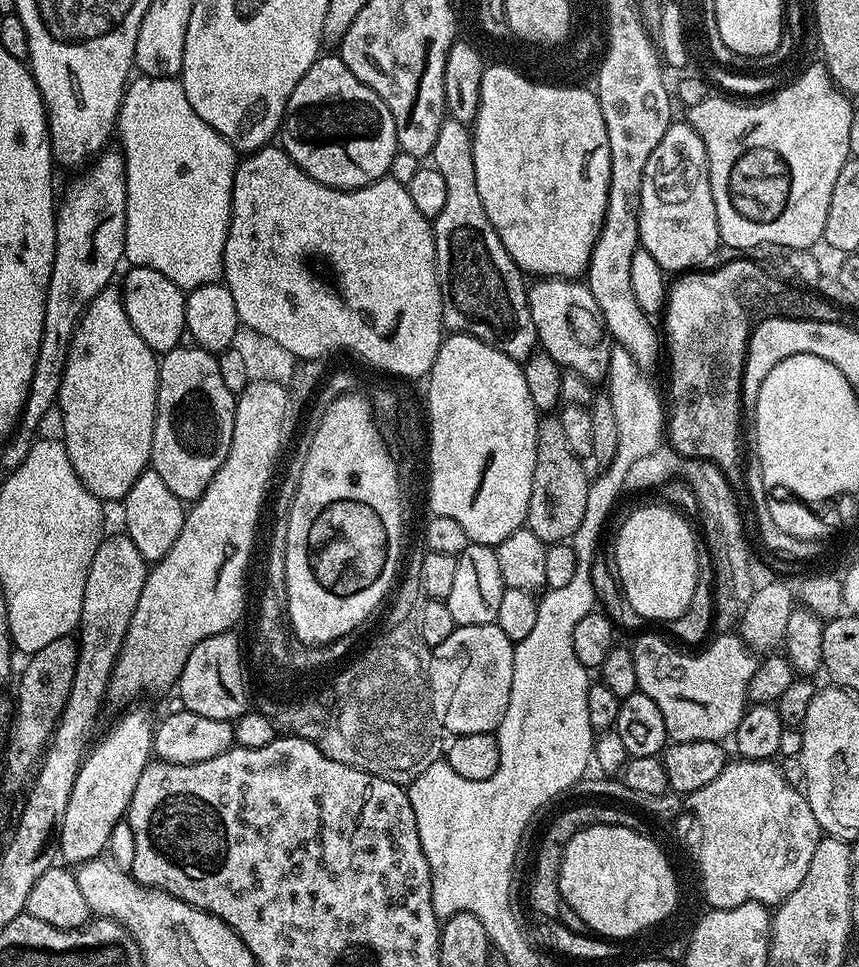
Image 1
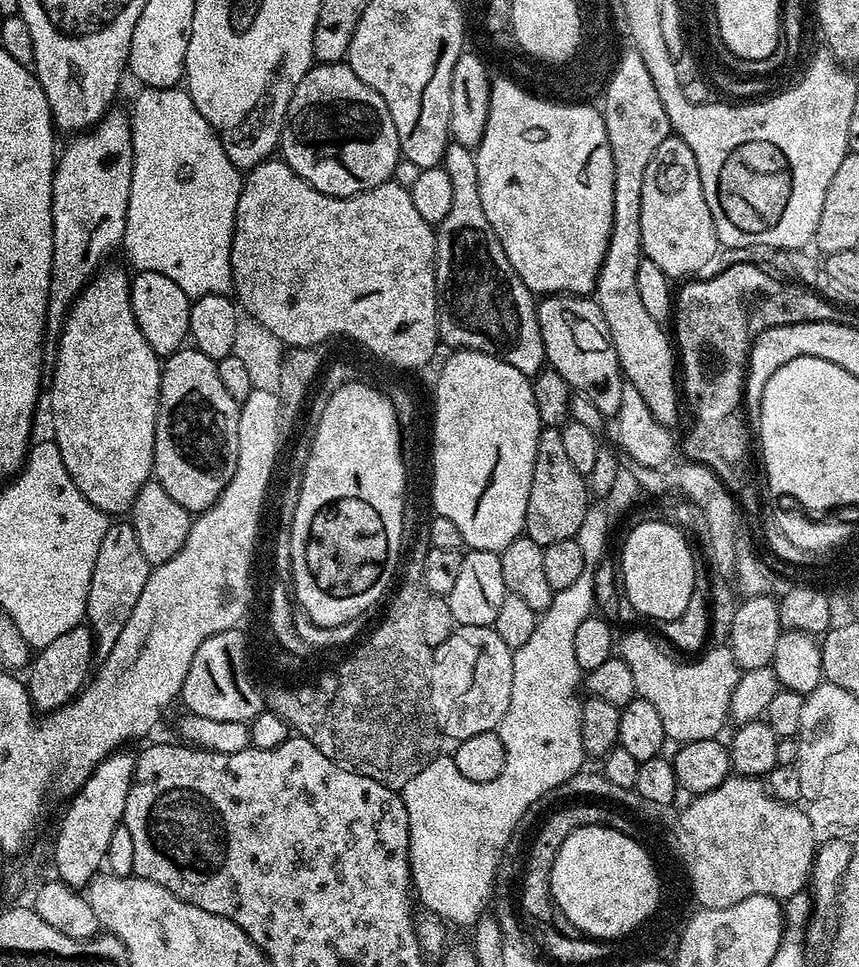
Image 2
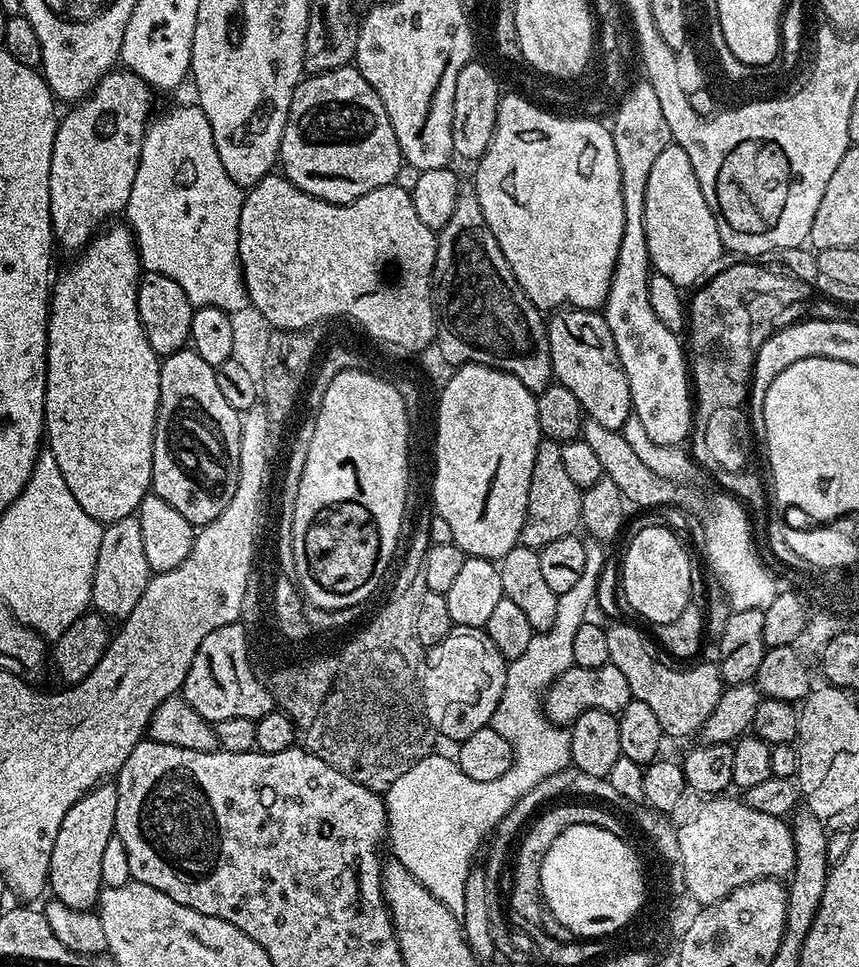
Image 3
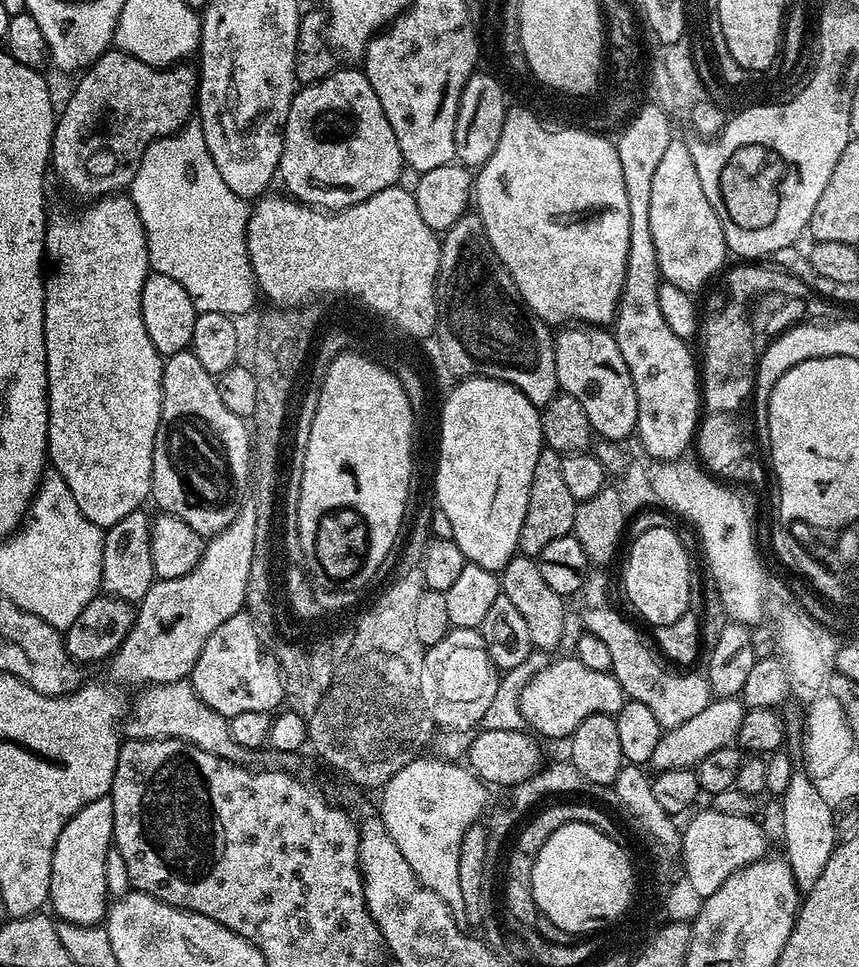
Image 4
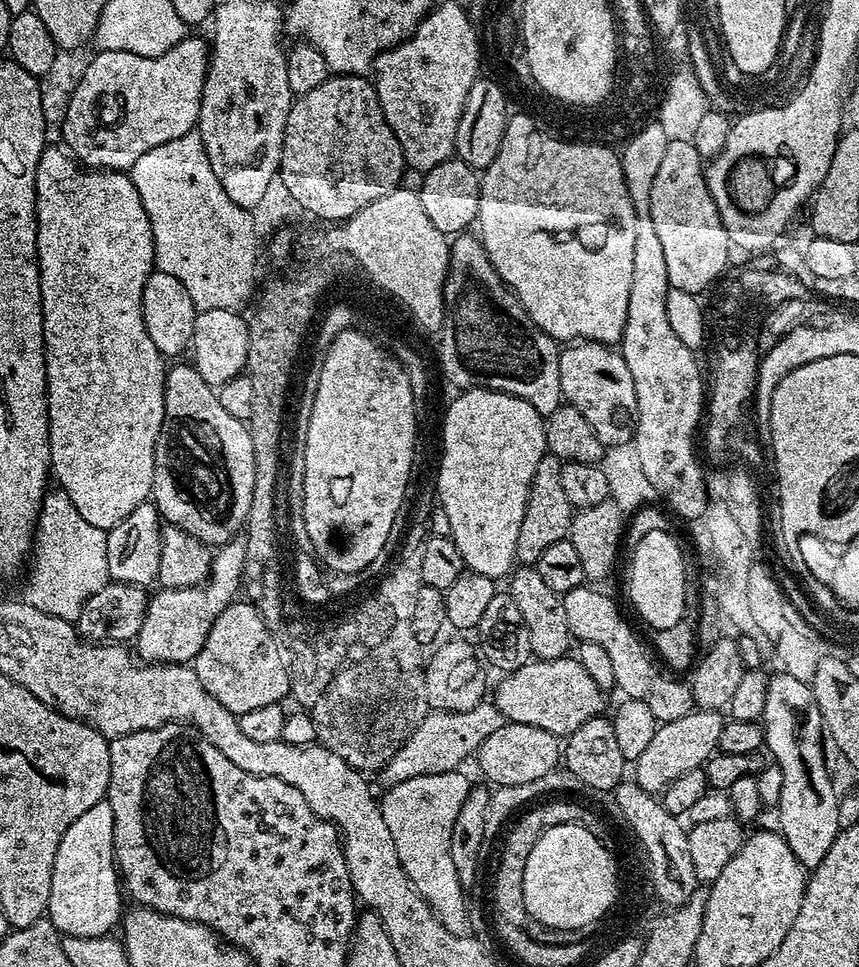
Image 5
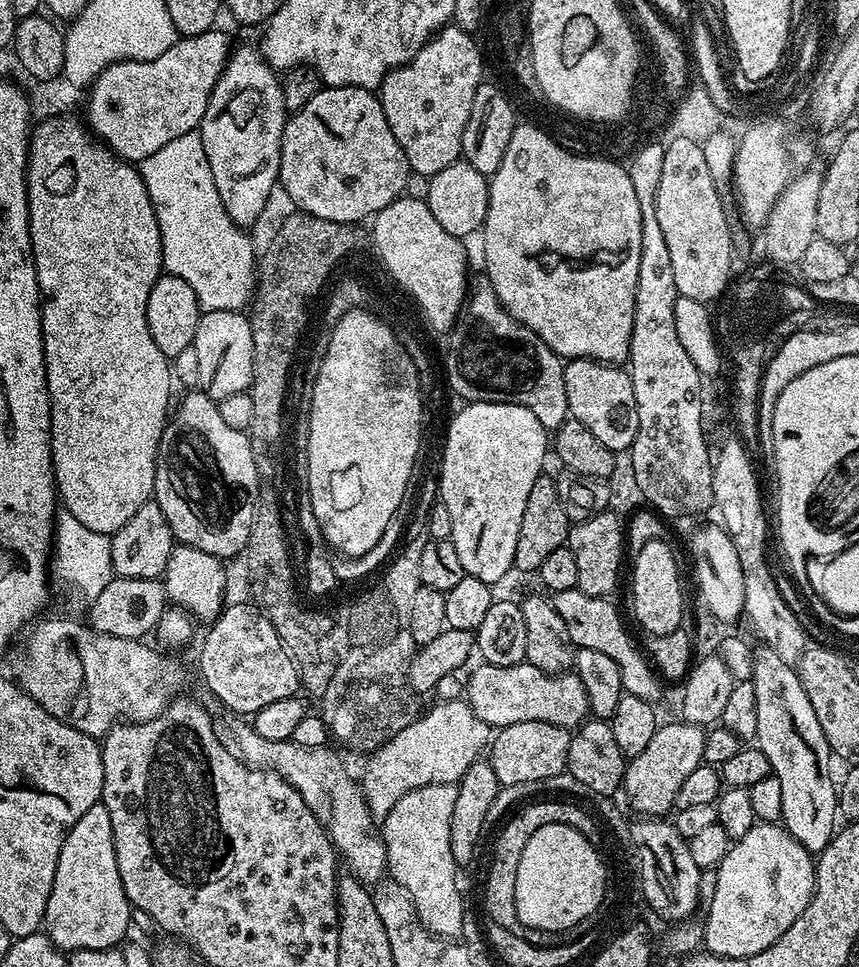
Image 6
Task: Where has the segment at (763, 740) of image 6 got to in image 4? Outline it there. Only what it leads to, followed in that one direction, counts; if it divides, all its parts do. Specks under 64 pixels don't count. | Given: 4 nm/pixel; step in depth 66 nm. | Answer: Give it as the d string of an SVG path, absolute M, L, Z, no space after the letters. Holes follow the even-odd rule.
M793 771L790 786L782 795L784 802L784 817L780 824L784 827L783 859L788 861L794 874L794 882L801 893L807 894L818 882L822 870L826 870L826 862L830 862L830 854L836 849L837 817L832 817L833 809L823 800L814 782L803 771Z

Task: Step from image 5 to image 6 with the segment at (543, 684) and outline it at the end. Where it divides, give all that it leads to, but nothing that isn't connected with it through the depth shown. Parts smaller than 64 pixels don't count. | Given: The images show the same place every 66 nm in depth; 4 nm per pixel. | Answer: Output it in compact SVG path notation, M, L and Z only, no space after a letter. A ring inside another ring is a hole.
M483 662L477 665L468 680L466 699L474 714L482 718L484 725L492 730L514 726L514 722L550 722L554 726L572 730L583 724L589 715L586 686L571 671L555 674L543 672L538 670L538 666L527 662L518 666L494 666Z

